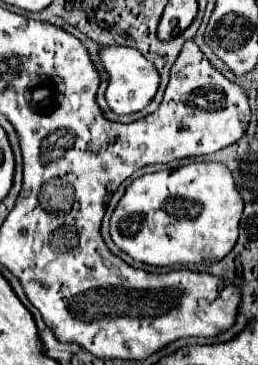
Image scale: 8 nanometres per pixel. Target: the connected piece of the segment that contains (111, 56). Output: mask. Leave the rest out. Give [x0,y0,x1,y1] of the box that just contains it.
[100,46,160,114]

